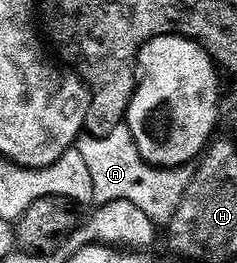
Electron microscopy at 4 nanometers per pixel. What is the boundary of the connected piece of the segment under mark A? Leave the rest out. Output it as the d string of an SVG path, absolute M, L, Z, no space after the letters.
M125 125L117 127L103 139L79 138L76 150L80 157L84 157L84 165L88 167L95 204L124 201L129 207L136 208L141 215L148 216L156 225L169 223L190 185L192 171L189 166L167 169L145 163L130 135L130 128Z

